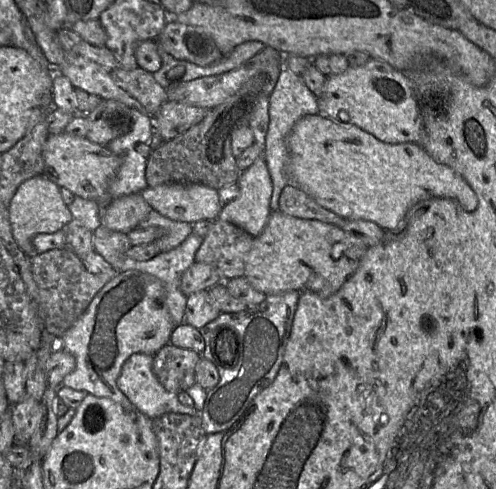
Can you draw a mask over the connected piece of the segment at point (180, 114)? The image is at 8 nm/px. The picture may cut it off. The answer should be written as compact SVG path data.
M166 101L151 117L153 131L161 141L170 141L203 120L208 110L210 109L176 101Z

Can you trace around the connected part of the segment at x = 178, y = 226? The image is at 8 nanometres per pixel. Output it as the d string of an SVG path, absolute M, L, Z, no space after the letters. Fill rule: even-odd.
M152 210L147 219L137 228L149 226L163 231L160 242L161 252L168 252L179 246L193 232L191 223L171 220L155 210Z

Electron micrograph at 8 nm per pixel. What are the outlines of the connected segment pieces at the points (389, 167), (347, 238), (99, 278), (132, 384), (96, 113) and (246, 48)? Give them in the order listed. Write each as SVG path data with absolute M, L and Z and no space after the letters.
M313 114L296 122L287 146L288 184L348 220L368 220L385 231L395 231L404 223L408 211L423 200L449 198L468 212L478 204L476 193L465 179L436 162L418 143L387 143L355 125Z
M271 212L268 222L245 258L244 277L266 295L310 291L320 297L335 294L355 272L368 246L342 228L315 219Z
M71 248L52 249L30 258L33 279L39 295L39 315L42 326L52 336L60 338L86 311L101 288L111 280L106 274L89 272Z
M144 353L133 354L122 366L117 387L133 404L136 410L140 411L150 419L155 419L166 413L187 414L191 416L200 415L207 391L197 383L185 391L194 401L194 407L187 407L179 402L178 394L168 392L159 382L152 370L154 356Z
M102 100L85 115L89 122L86 138L103 146L127 134L133 126L131 108L116 100Z
M247 41L237 45L230 53L224 55L218 62L199 66L192 62L183 61L180 64L185 67L183 77L189 80L193 77L203 77L221 74L242 66L266 47L259 41Z

